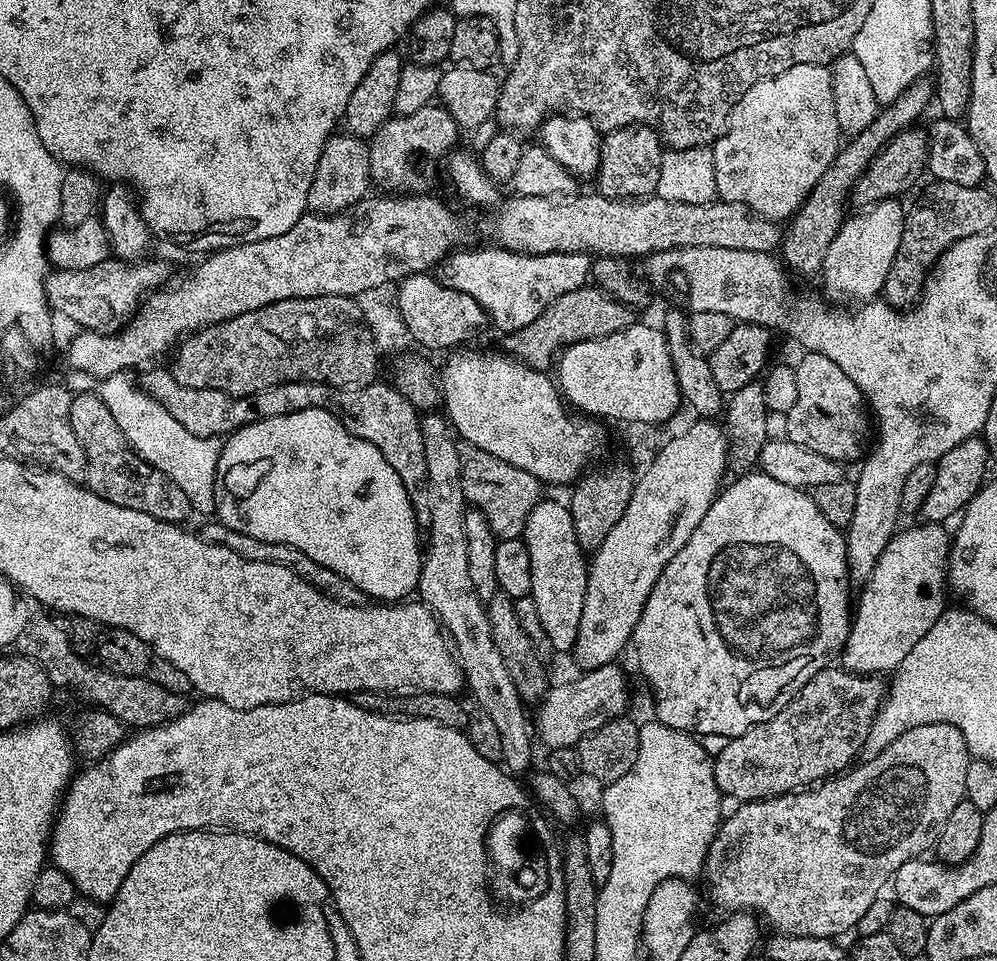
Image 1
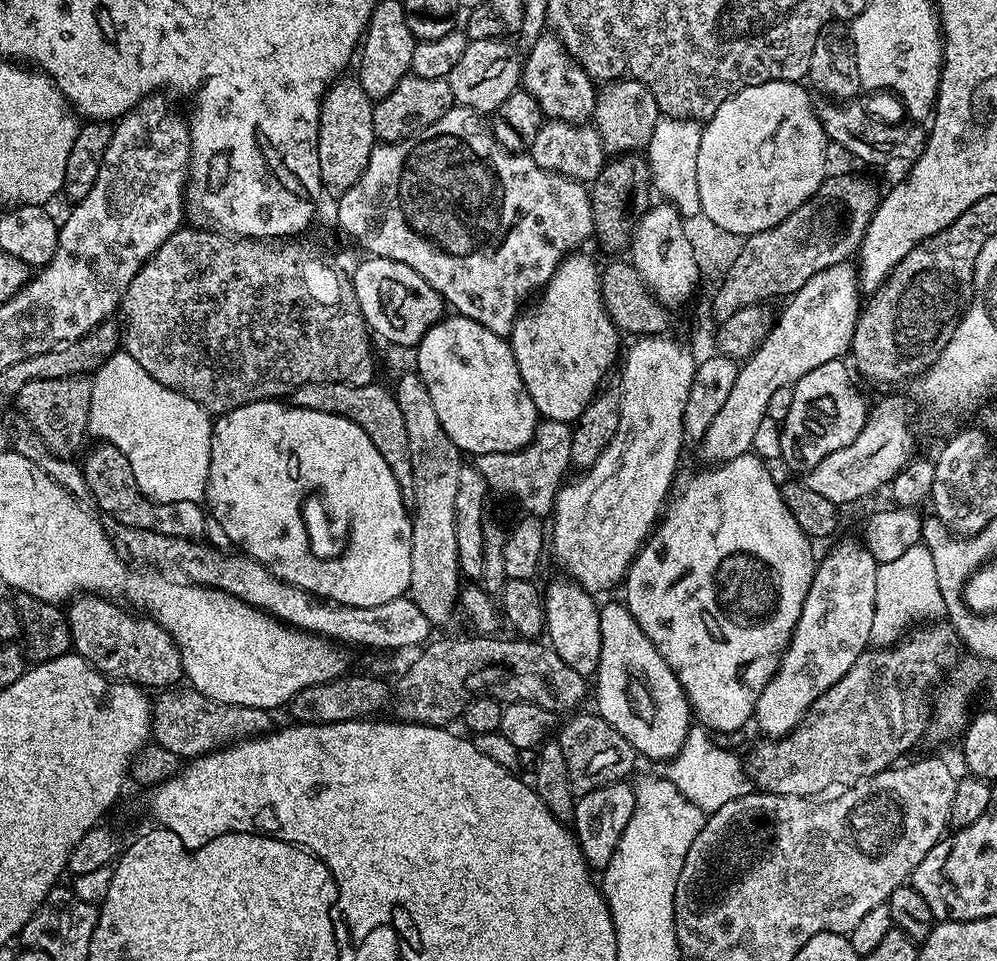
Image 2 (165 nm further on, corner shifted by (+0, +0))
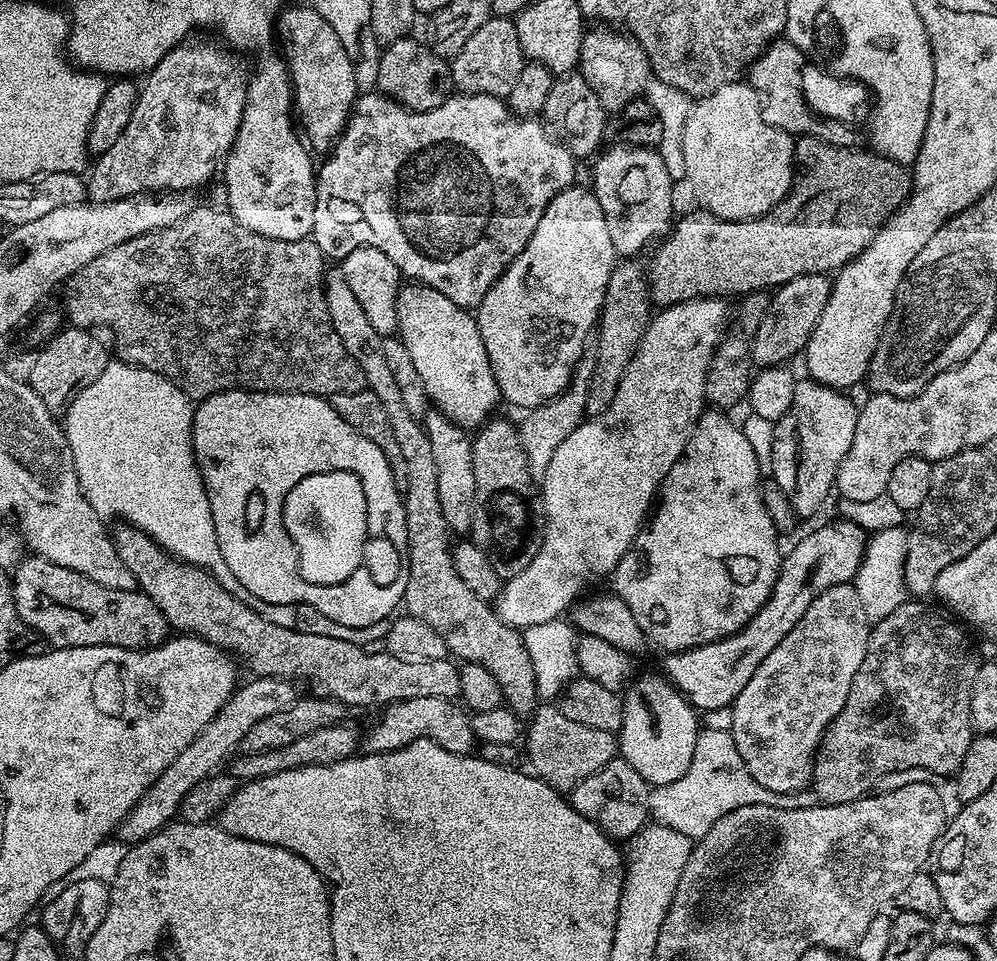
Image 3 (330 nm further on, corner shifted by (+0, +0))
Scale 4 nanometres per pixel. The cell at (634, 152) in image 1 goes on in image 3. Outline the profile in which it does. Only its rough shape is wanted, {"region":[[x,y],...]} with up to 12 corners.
{"region":[[612,26],[587,29],[579,75],[616,114],[647,89],[643,46]]}

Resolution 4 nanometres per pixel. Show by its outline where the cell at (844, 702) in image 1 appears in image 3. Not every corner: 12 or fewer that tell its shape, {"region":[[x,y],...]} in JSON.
{"region":[[924,602],[869,631],[820,739],[821,805],[951,777],[974,735],[969,633]]}

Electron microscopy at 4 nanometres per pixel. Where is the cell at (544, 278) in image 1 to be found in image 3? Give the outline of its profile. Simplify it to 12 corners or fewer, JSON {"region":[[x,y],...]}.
{"region":[[499,96],[357,99],[311,239],[475,309],[577,157]]}

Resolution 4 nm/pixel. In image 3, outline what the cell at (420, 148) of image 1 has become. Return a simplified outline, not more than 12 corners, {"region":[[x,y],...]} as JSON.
{"region":[[411,35],[383,45],[376,88],[412,112],[453,91],[449,61]]}

